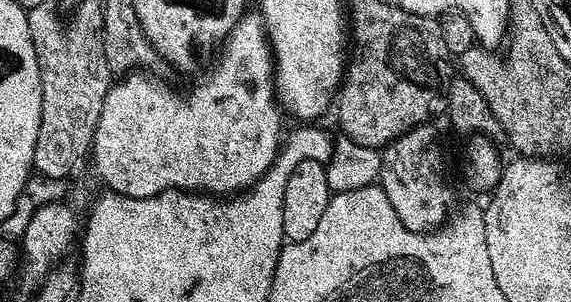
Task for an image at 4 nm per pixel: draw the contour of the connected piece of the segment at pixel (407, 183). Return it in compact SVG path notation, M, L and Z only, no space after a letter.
M425 123L395 137L389 145L383 146L380 158L378 184L386 199L390 199L390 207L394 207L400 222L415 233L431 231L445 224L450 217L448 208L452 205L452 189L444 174L444 153L432 127Z

